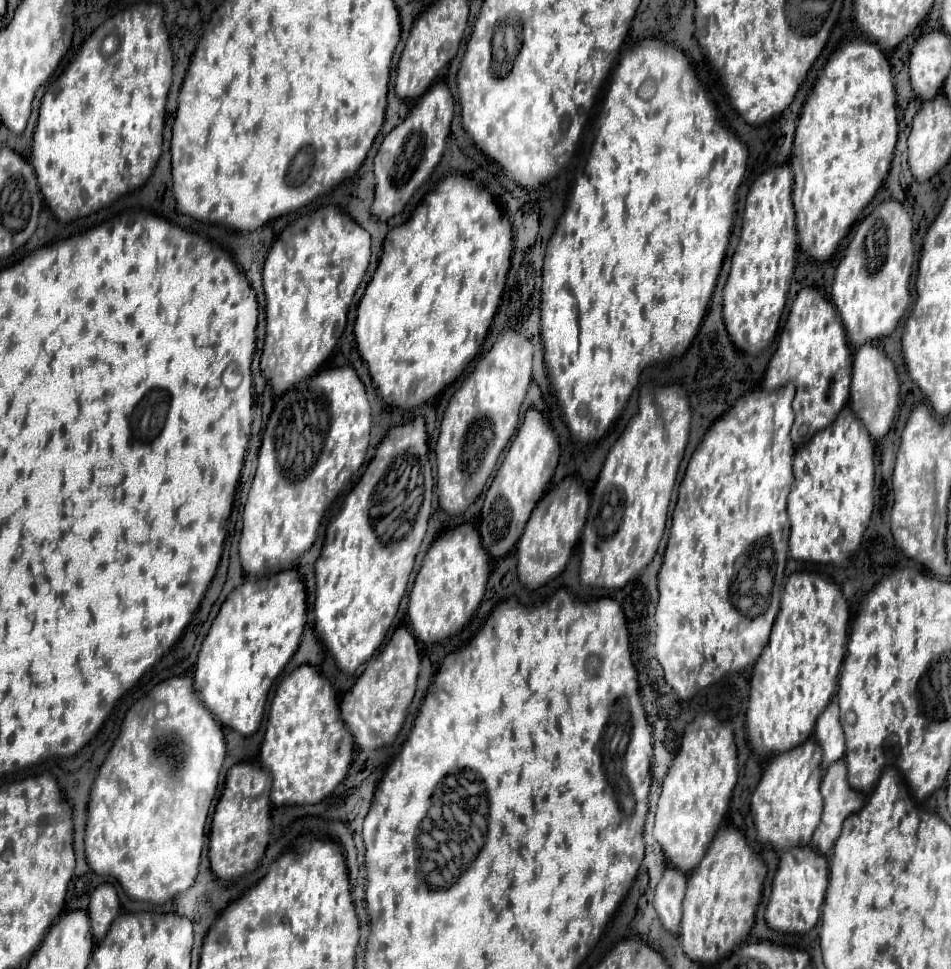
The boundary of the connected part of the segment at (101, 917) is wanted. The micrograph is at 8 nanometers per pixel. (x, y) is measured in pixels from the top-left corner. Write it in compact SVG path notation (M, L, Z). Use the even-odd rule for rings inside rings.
M105 882L105 884L97 886L95 892L91 894L91 902L89 902L91 930L97 940L101 940L107 934L117 912L119 912L119 896L117 896L117 890L113 888L113 884Z

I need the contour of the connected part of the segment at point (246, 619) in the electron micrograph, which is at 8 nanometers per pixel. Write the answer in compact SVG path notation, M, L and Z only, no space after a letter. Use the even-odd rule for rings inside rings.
M295 568L283 570L271 578L261 578L257 582L247 580L241 586L233 588L233 592L221 604L221 610L213 620L207 638L201 644L201 652L195 664L193 680L195 690L201 696L203 704L229 728L237 730L243 736L253 734L261 724L267 692L273 680L281 674L281 670L287 666L287 662L299 648L305 622L307 622L307 594L303 578Z

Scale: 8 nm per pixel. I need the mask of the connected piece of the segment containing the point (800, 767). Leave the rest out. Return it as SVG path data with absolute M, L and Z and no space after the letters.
M809 738L799 748L775 754L767 764L751 798L751 814L757 828L759 844L773 848L791 848L809 844L823 812L821 780L823 780L823 750L815 738Z

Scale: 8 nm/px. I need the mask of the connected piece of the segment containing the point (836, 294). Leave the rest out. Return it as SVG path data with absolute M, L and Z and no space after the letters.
M897 200L881 202L865 216L855 230L831 286L831 300L843 320L847 338L853 346L867 344L875 338L891 334L909 308L909 278L913 270L913 224L903 204Z

